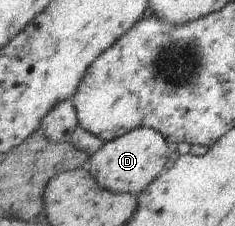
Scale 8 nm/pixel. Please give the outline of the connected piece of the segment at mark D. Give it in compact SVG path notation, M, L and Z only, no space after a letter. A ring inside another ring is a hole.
M136 128L114 138L88 159L85 168L100 187L115 194L140 195L164 170L168 161L168 146L165 137L152 128Z

